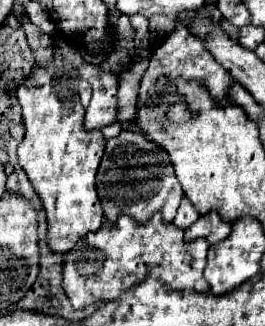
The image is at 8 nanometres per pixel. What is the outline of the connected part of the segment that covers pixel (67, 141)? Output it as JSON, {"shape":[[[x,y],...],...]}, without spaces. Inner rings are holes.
{"shape":[[[54,53],[54,61],[48,69],[34,69],[28,79],[20,83],[16,89],[16,97],[22,107],[22,123],[26,127],[24,141],[18,145],[18,163],[28,175],[36,195],[40,197],[46,221],[48,221],[48,247],[54,253],[66,255],[78,241],[82,241],[90,231],[98,231],[104,223],[104,213],[96,195],[94,177],[104,155],[106,139],[100,131],[82,131],[82,115],[84,107],[78,99],[78,73],[72,65],[64,63],[58,53]]]}

